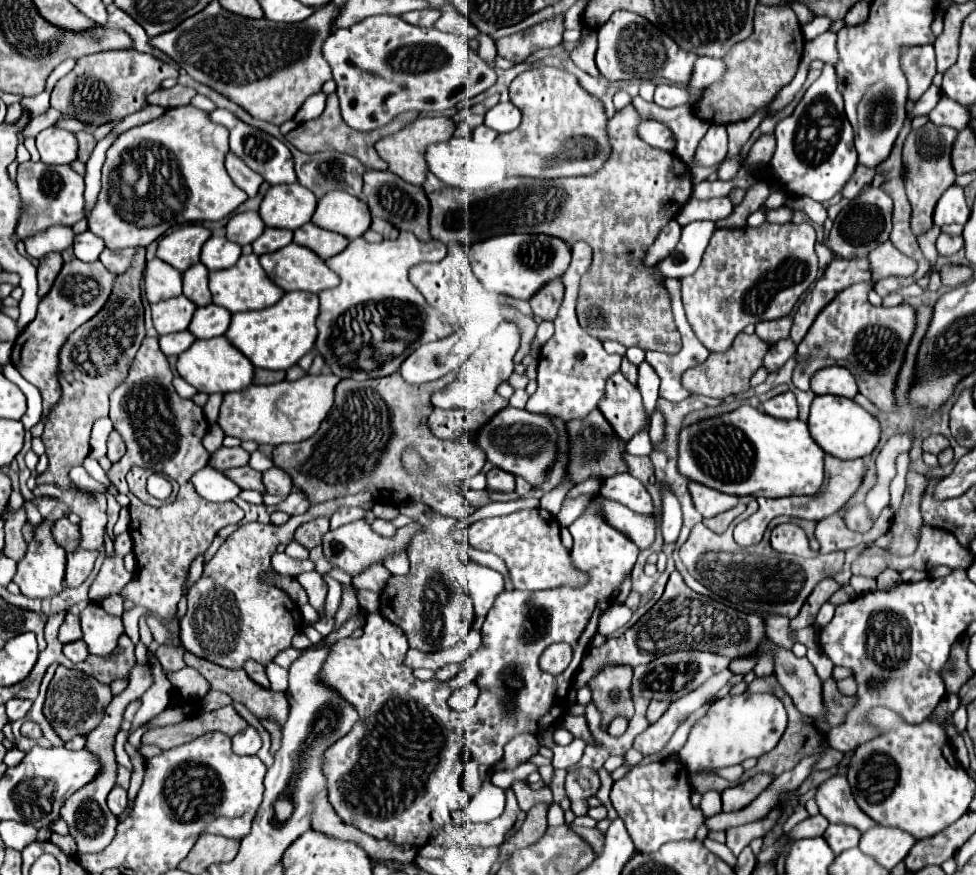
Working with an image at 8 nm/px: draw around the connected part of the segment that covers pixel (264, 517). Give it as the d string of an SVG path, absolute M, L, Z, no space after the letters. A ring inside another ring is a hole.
M236 497L233 501L244 509L244 513L246 513L244 521L260 521L262 524L270 523L270 511L268 511L266 505L250 505L240 497Z

